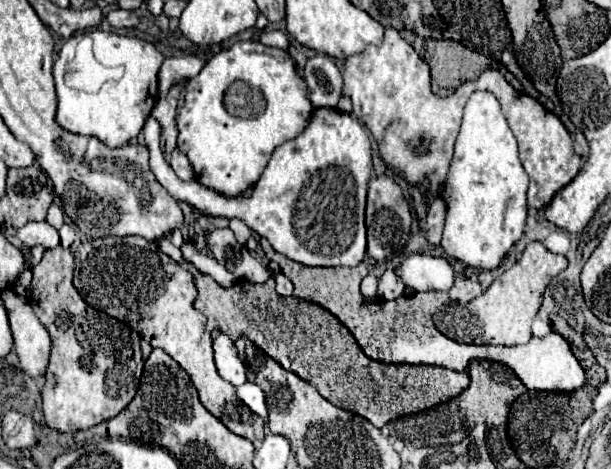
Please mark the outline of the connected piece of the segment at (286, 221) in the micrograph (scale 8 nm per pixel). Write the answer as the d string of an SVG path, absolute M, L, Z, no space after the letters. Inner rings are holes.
M317 108L311 116L309 126L293 140L281 144L275 148L265 172L261 174L259 182L253 186L251 196L235 196L227 198L217 194L215 190L193 182L183 182L177 178L173 168L167 164L165 154L159 146L159 134L161 126L153 116L145 122L145 142L151 154L151 170L157 176L159 184L165 186L165 190L181 200L197 208L199 212L207 216L223 216L223 218L239 218L243 220L251 230L255 230L259 236L267 238L271 248L295 262L301 262L305 266L357 266L363 262L367 254L367 232L365 232L365 198L367 198L367 182L371 176L371 140L363 124L353 118L351 114L333 110L333 108Z

